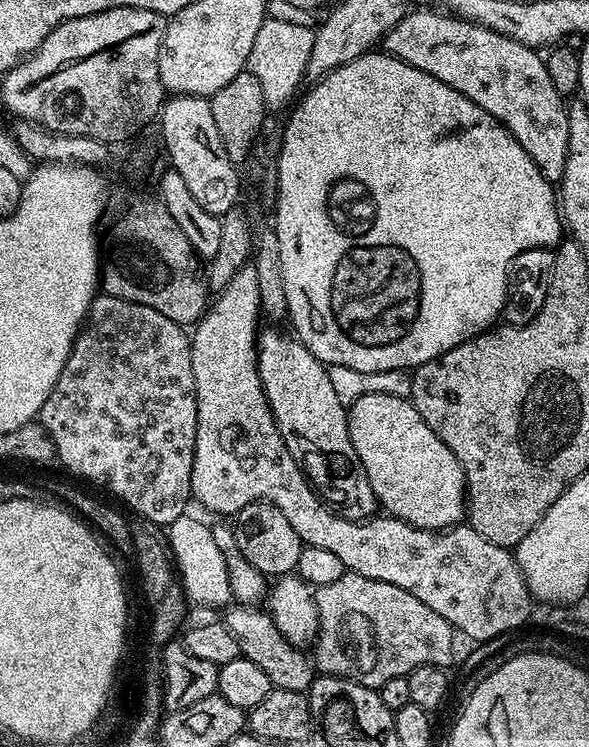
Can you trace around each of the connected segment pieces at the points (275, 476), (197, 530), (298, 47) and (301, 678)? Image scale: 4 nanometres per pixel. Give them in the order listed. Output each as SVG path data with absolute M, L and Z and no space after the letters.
M246 266L242 270L238 270L238 274L230 280L223 292L219 293L209 303L204 315L200 317L195 325L194 331L196 333L194 331L191 333L194 386L196 387L196 401L198 402L198 434L194 442L194 466L192 467L192 500L195 503L200 503L204 508L209 508L212 512L217 512L220 516L228 516L228 518L235 517L236 513L251 504L259 504L261 502L273 504L278 510L282 510L282 514L286 514L286 522L290 522L290 526L294 526L294 534L298 534L301 544L322 546L322 550L330 550L337 558L342 558L342 566L347 571L354 574L362 574L362 578L374 578L374 582L390 582L390 586L398 586L398 590L406 590L406 594L414 594L414 598L418 598L418 602L426 602L426 606L430 606L430 610L434 610L434 614L442 614L442 618L446 618L446 622L451 624L459 635L461 632L462 635L469 636L472 640L496 640L499 636L504 636L507 632L512 632L515 628L522 627L527 622L528 615L532 612L534 597L528 591L524 575L520 572L519 566L516 565L515 555L509 549L502 546L494 546L490 542L486 542L486 538L482 538L482 534L478 534L474 529L467 526L453 526L443 530L416 528L412 524L407 524L396 519L395 516L387 514L377 514L367 520L342 520L329 505L325 504L316 495L312 485L308 483L303 467L297 464L296 459L290 454L290 450L274 422L274 414L270 410L268 399L264 393L264 387L260 381L258 362L256 361L258 333L262 328L260 320L262 321L262 313L260 310L260 295L258 294L256 270L255 267Z
M185 514L178 517L172 524L167 525L166 535L168 538L168 549L172 552L172 558L176 562L176 571L180 574L180 585L184 588L184 595L193 605L200 608L220 608L224 610L233 603L230 577L227 574L226 560L222 551L218 550L214 542L214 534L208 524L204 525L196 516Z
M264 19L257 37L254 38L254 47L250 50L247 71L252 72L254 78L258 78L258 83L262 86L265 109L282 108L293 101L300 83L305 83L310 50L314 47L315 37L315 31L306 26Z
M232 606L223 613L222 622L234 634L240 647L240 655L262 668L273 688L307 693L314 679L314 664L303 656L301 649L283 636L267 611L259 612L256 606Z

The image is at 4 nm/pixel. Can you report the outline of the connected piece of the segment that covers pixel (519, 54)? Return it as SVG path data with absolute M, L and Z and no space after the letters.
M428 8L421 12L409 11L402 22L398 22L398 26L394 26L394 30L384 37L383 51L410 66L416 66L418 70L426 70L426 74L432 74L438 82L446 82L446 86L452 86L458 94L466 94L470 102L482 106L482 110L493 116L516 139L518 146L534 158L534 166L542 170L547 180L560 181L568 153L568 108L565 97L554 90L554 82L550 82L550 74L546 74L545 57L535 48L514 42L514 38L506 38L494 30L486 30L440 10L435 11L431 12Z

